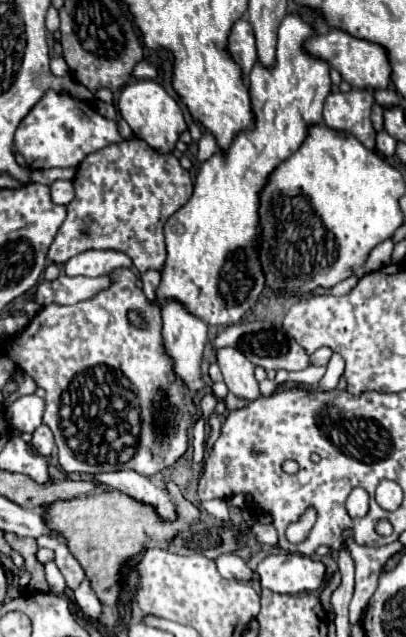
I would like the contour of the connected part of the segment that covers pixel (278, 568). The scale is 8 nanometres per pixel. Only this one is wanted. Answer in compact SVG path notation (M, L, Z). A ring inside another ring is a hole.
M281 550L259 562L257 572L263 588L279 594L301 594L315 592L323 586L327 566L319 558Z

